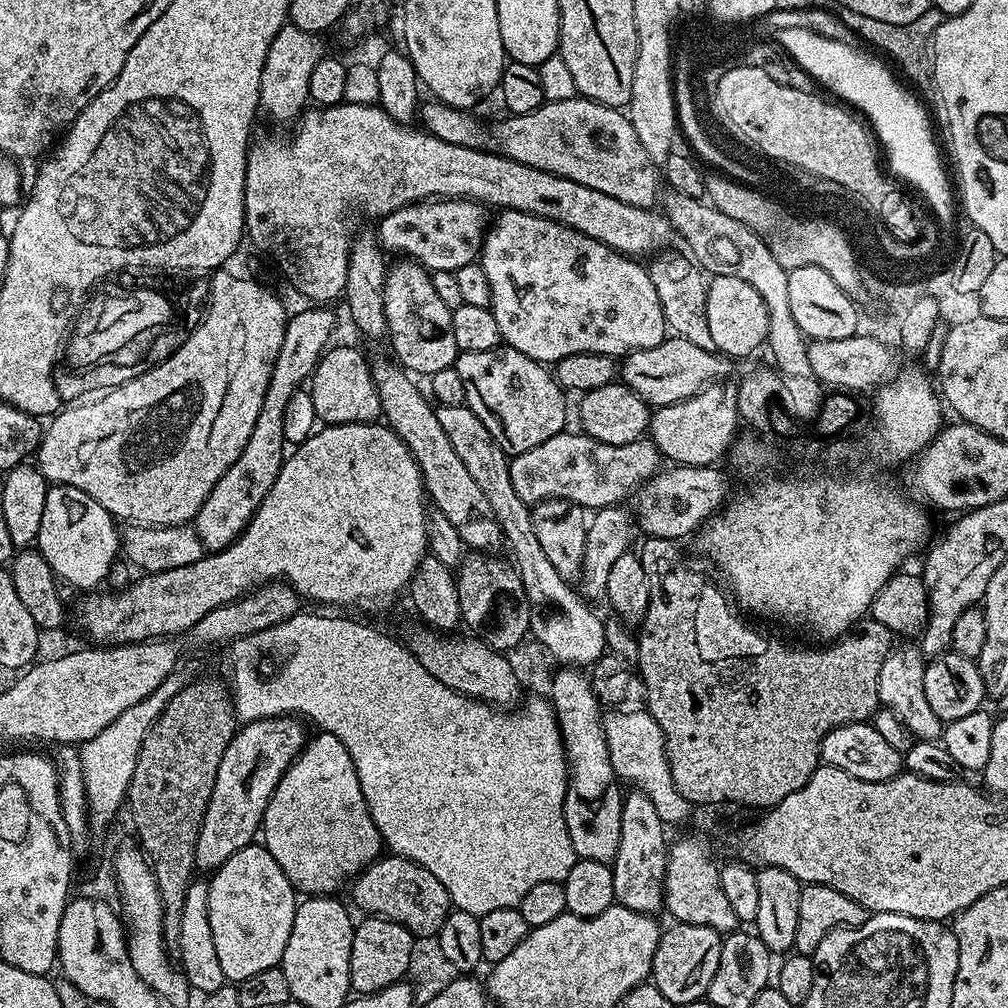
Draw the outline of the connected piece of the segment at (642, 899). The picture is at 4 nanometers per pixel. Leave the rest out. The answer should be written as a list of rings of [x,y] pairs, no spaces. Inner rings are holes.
[[[632,790],[623,797],[622,834],[618,837],[618,854],[610,865],[614,878],[615,903],[626,906],[626,910],[656,914],[664,908],[664,879],[666,878],[666,862],[668,861],[669,837],[664,837],[666,825],[658,818],[658,810],[654,810],[654,802],[645,792]]]

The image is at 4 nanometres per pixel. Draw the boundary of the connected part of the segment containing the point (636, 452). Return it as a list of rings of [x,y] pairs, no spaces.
[[[559,432],[554,438],[546,438],[542,446],[509,459],[510,482],[514,482],[514,491],[522,502],[535,506],[544,500],[568,500],[585,510],[610,508],[627,501],[640,485],[661,471],[662,457],[651,439],[610,446],[576,432]]]

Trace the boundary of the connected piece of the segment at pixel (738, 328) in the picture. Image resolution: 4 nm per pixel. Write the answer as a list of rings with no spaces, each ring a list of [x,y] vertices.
[[[712,276],[706,294],[706,323],[710,326],[715,351],[737,358],[750,355],[755,348],[765,347],[770,318],[761,294],[750,283],[739,278]]]

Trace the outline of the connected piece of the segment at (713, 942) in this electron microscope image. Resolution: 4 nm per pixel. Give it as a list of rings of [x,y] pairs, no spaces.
[[[672,922],[669,925],[669,928],[665,927],[660,933],[658,950],[654,952],[650,980],[662,994],[662,998],[678,1006],[687,1006],[690,1002],[707,997],[710,982],[714,982],[714,974],[718,970],[718,958],[722,958],[722,936],[721,933],[710,930],[710,926],[694,926],[679,922]]]

